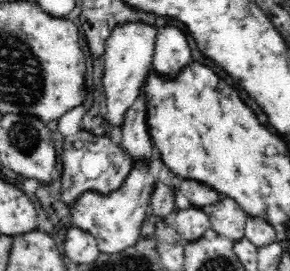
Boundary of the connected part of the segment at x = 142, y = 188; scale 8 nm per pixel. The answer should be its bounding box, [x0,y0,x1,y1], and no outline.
[70,155,164,254]

